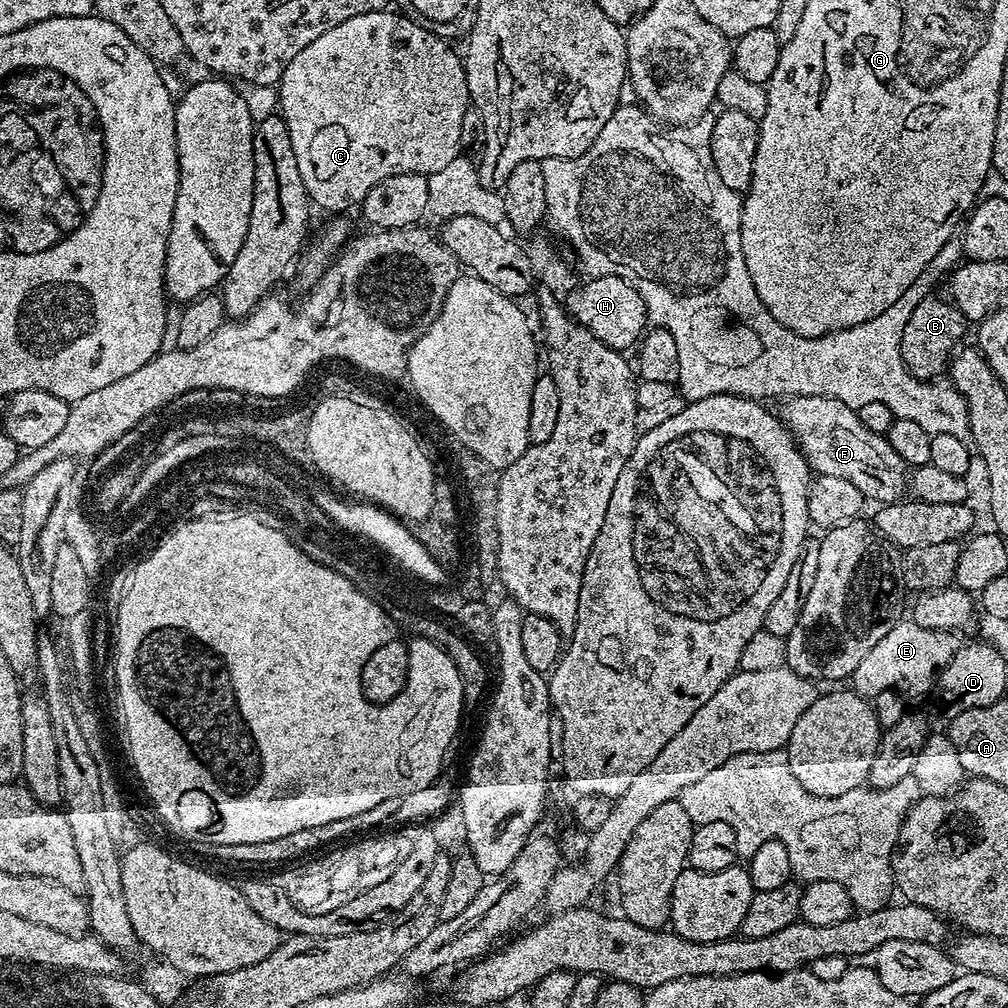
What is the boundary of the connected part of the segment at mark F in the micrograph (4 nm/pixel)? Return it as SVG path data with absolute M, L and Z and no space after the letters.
M790 396L783 404L783 424L795 440L800 453L808 460L809 469L813 473L830 478L846 478L846 482L854 482L854 486L858 486L865 501L877 500L875 503L880 506L905 499L909 469L904 460L894 454L894 446L888 444L887 435L879 436L874 434L874 430L866 430L866 426L862 426L862 422L856 417L856 409L838 402L832 396Z

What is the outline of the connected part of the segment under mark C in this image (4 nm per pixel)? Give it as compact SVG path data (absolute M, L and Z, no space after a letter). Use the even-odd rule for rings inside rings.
M393 10L382 12L371 12L370 14L358 14L358 18L349 18L342 22L342 26L334 26L334 30L326 30L322 38L314 38L310 46L286 66L278 85L280 91L279 115L283 116L290 142L294 146L294 158L298 162L298 174L302 174L302 182L308 191L308 199L313 205L316 204L328 214L344 214L347 208L363 205L366 194L378 182L390 178L394 174L422 174L428 177L432 172L442 169L461 155L460 135L464 132L464 115L470 112L470 97L468 94L468 83L464 77L464 66L458 52L455 52L444 40L439 40L432 32L423 28L423 23L415 24L404 16L399 16Z

